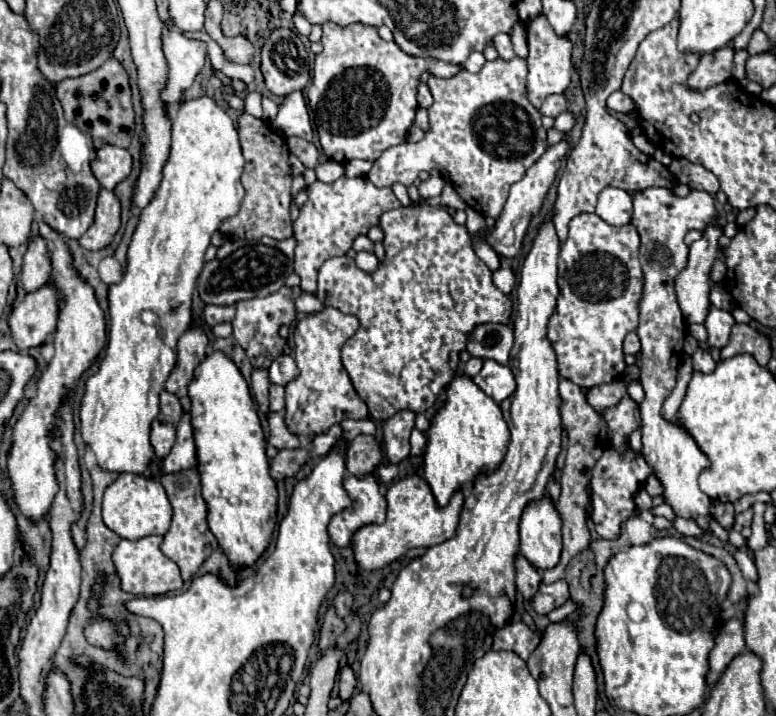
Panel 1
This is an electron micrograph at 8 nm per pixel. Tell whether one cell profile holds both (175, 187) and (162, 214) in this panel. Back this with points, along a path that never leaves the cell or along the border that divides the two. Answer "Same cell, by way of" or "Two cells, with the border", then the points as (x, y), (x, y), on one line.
Same cell, by way of (166, 214)

